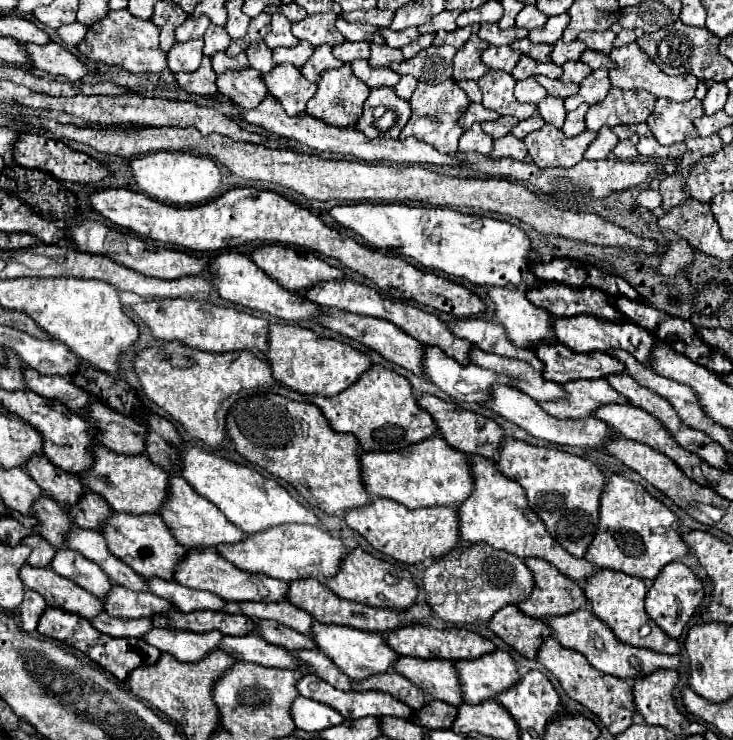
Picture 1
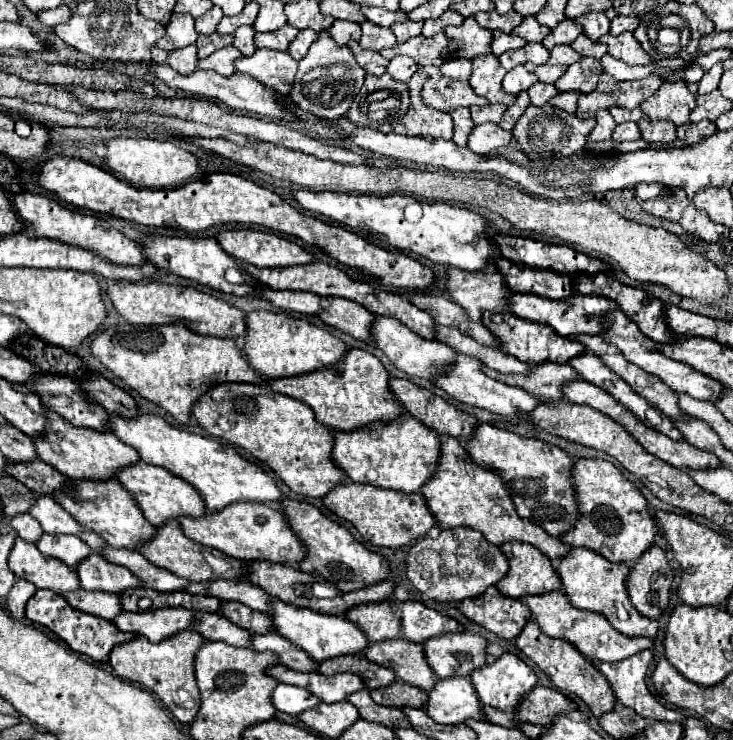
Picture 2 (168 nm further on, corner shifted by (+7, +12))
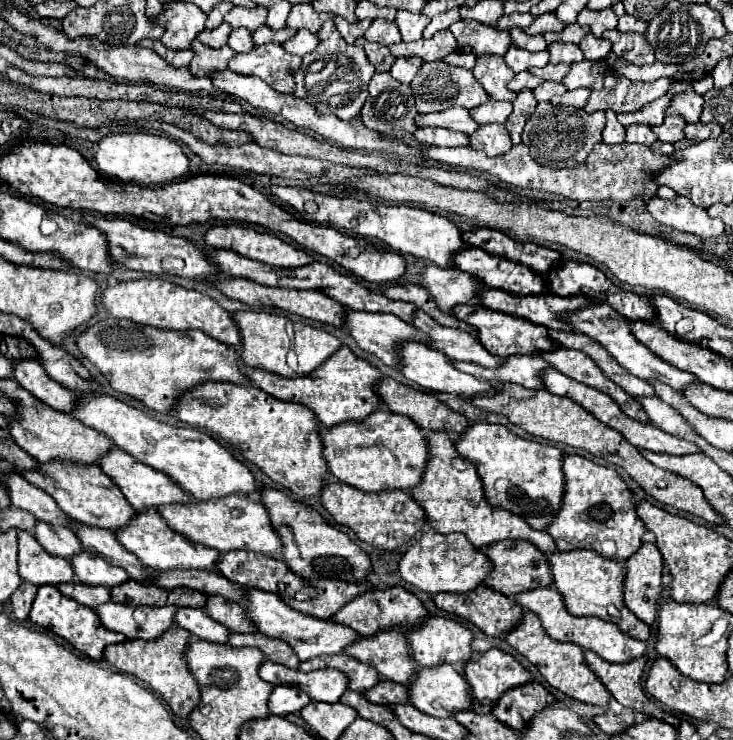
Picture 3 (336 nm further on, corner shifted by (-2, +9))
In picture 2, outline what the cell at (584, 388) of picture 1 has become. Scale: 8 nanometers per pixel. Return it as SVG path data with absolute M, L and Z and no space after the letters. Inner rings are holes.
M538 364L538 366L530 366L530 376L518 376L518 374L500 374L500 372L494 372L490 368L482 368L482 372L486 370L488 376L494 376L496 380L502 380L504 384L510 384L510 386L516 386L516 388L522 388L524 392L530 392L532 396L538 396L542 400L562 400L564 394L562 394L562 384L566 384L568 380L578 380L578 374L574 372L574 368L570 368L568 364Z

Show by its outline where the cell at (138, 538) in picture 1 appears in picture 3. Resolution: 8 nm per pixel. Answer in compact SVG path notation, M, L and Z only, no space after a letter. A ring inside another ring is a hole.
M51 461L47 465L39 465L37 471L21 471L21 475L35 487L47 491L71 519L89 527L101 527L117 533L119 529L129 525L131 519L135 519L137 511L127 503L121 489L103 473L99 465Z

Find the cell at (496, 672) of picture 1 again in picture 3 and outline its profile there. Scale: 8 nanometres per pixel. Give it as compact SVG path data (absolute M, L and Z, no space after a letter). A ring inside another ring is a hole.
M429 617L419 631L405 631L407 641L411 645L411 655L419 667L437 667L443 663L463 667L473 659L473 633L465 629L461 623L445 617Z

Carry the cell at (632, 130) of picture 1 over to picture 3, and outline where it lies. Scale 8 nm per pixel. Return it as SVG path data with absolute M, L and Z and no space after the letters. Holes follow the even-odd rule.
M673 83L673 89L663 95L663 99L657 99L655 103L649 103L647 107L639 109L639 111L633 111L633 113L619 113L617 119L623 127L629 127L633 123L645 123L645 125L661 125L663 123L663 117L665 117L665 109L667 109L667 103L671 101L671 95L675 91L683 91L687 85L679 85L679 83Z

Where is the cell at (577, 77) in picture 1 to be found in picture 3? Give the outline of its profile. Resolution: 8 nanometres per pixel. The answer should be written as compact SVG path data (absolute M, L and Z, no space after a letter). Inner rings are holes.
M551 43L547 49L551 53L551 63L553 65L557 65L557 63L569 63L571 65L571 63L577 63L577 61L585 59L579 45L573 45L573 43Z

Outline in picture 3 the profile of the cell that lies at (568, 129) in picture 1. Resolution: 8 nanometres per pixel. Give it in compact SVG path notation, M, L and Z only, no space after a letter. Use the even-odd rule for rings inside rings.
M577 89L577 91L567 91L565 95L559 95L555 99L551 99L553 103L559 103L559 105L573 105L573 107L585 107L587 103L587 97L589 97L591 91L587 89Z

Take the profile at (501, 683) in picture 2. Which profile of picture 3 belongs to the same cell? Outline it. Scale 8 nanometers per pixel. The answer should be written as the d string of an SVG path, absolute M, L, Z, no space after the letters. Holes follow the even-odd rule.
M491 649L479 659L465 665L467 683L471 683L475 695L475 707L479 713L491 713L499 695L507 689L515 689L533 681L533 675L509 653Z

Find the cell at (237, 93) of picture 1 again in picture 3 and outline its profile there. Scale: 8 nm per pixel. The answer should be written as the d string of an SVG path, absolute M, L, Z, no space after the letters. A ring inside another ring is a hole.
M195 41L191 49L197 53L197 57L189 65L195 75L213 75L217 71L225 71L229 67L229 61L237 55L229 45L223 45L219 51L215 51L199 41Z

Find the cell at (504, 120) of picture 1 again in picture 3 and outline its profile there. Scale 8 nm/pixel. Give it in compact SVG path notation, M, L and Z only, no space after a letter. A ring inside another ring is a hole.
M489 99L487 103L471 109L471 117L479 123L479 125L489 125L489 123L505 123L507 117L511 115L513 105L507 101L493 101Z

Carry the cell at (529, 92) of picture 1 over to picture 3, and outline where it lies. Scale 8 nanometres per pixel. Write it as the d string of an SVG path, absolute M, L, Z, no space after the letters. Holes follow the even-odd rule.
M523 71L515 75L514 79L509 82L508 88L518 93L521 89L533 90L539 83L543 83L539 77L533 77L529 71Z

